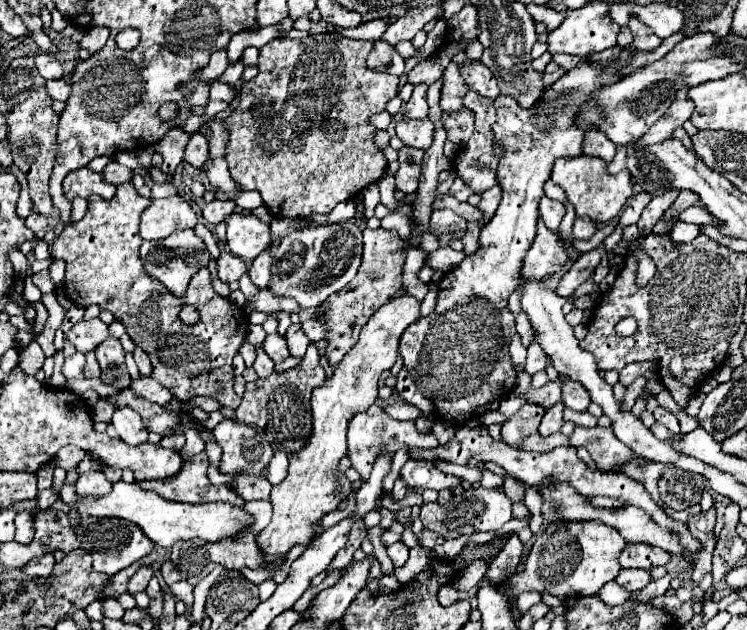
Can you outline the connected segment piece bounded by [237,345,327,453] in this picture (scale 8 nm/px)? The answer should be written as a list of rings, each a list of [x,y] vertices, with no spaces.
[[[309,345],[307,355],[303,357],[303,363],[299,367],[287,369],[283,373],[271,373],[265,379],[257,379],[245,385],[245,393],[237,409],[239,423],[255,423],[255,427],[269,435],[275,451],[297,453],[307,445],[311,435],[311,391],[315,387],[323,387],[325,381],[327,375],[319,365],[319,351],[313,345]]]

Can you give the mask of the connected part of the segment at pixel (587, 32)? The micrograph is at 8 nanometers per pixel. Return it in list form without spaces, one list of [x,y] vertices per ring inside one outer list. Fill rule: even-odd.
[[[591,1],[577,11],[569,11],[565,21],[555,31],[549,33],[547,45],[549,45],[551,55],[567,53],[567,55],[587,57],[591,53],[599,53],[603,49],[615,47],[617,45],[617,33],[619,33],[619,25],[609,17],[607,5],[599,3],[599,1]]]

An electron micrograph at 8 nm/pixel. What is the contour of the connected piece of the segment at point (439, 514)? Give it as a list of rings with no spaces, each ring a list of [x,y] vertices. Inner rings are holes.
[[[483,487],[469,489],[461,495],[455,495],[453,501],[449,501],[445,507],[437,507],[433,503],[421,505],[423,525],[445,539],[455,539],[459,535],[475,533],[475,531],[499,531],[509,519],[513,519],[511,501],[505,497],[505,493],[495,489],[483,489]]]

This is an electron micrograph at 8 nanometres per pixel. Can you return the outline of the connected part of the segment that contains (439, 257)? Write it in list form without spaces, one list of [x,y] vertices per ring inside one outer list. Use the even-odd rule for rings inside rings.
[[[439,247],[437,251],[427,253],[425,263],[427,263],[427,265],[445,265],[445,271],[451,271],[451,269],[455,269],[463,259],[465,259],[465,253],[463,253],[463,251],[455,251],[455,249],[451,249],[451,247]]]

